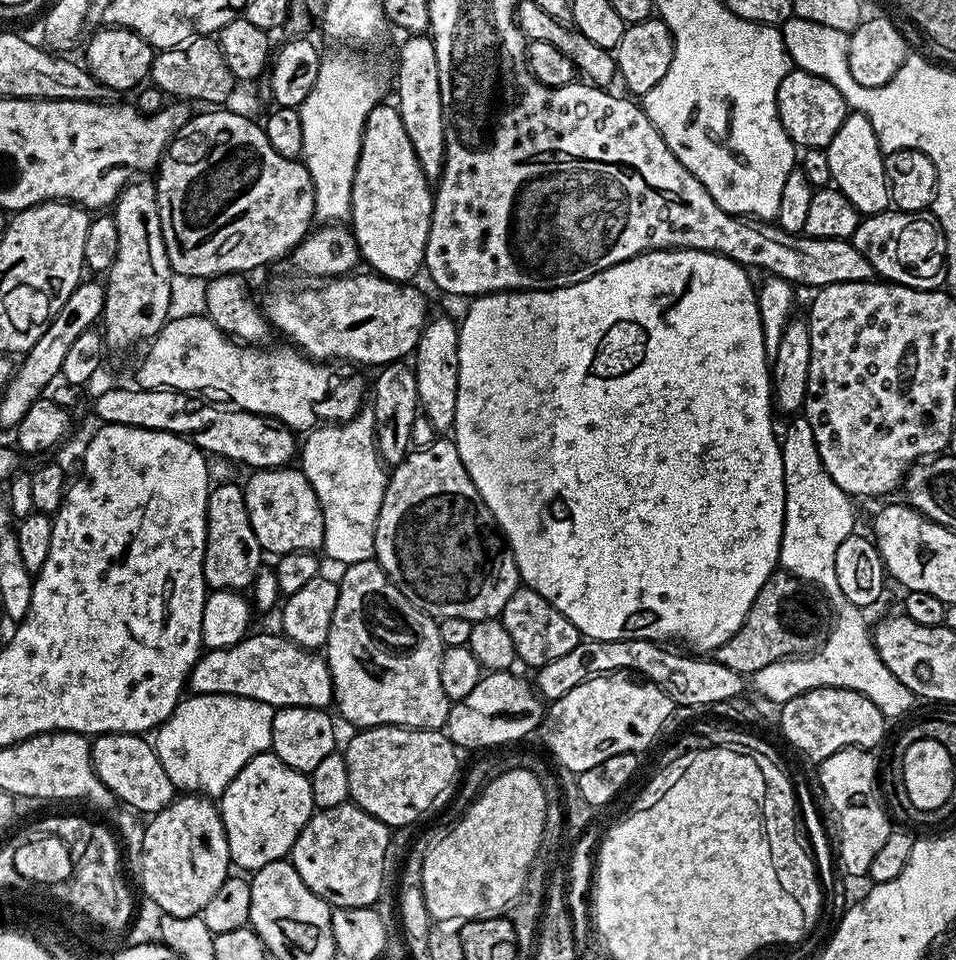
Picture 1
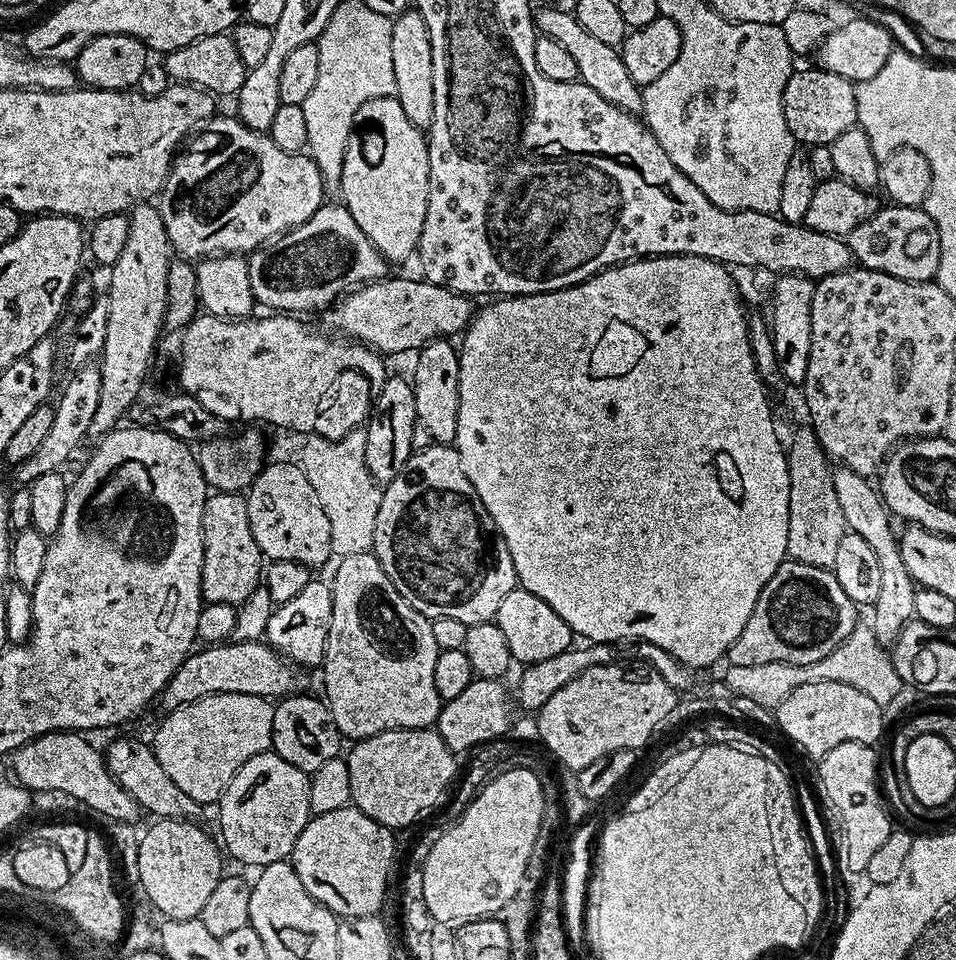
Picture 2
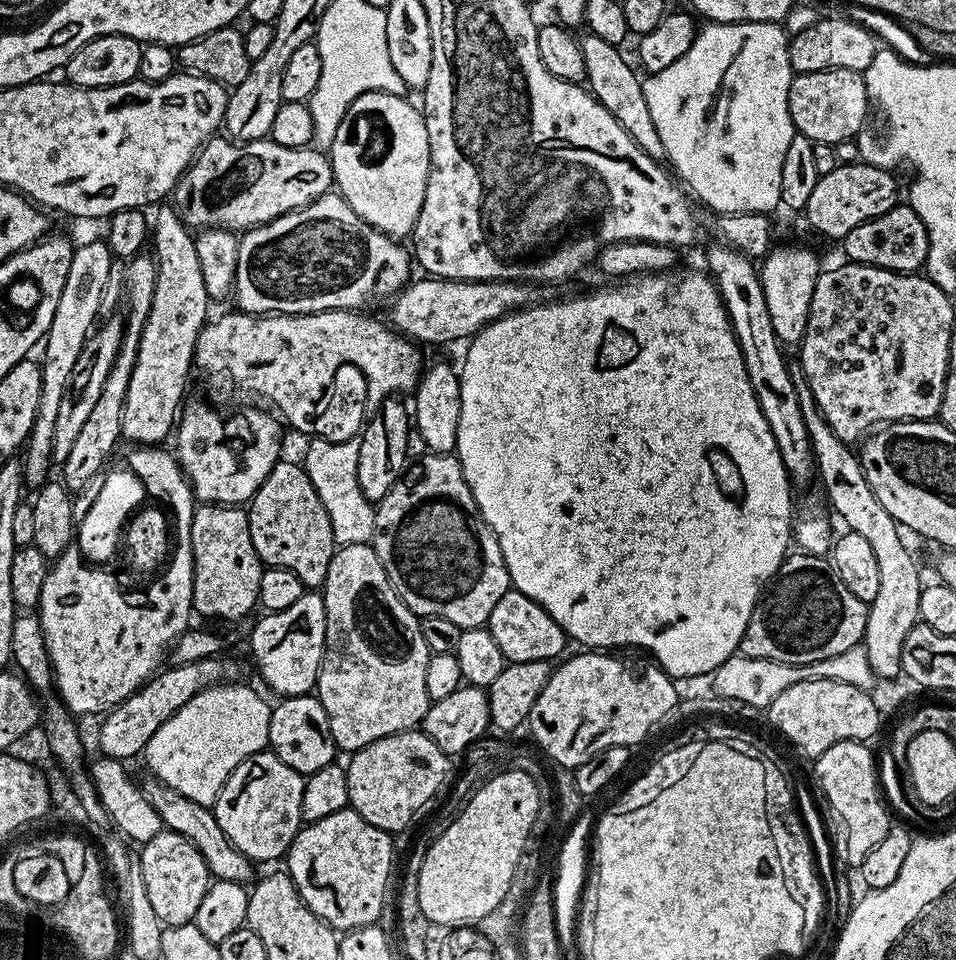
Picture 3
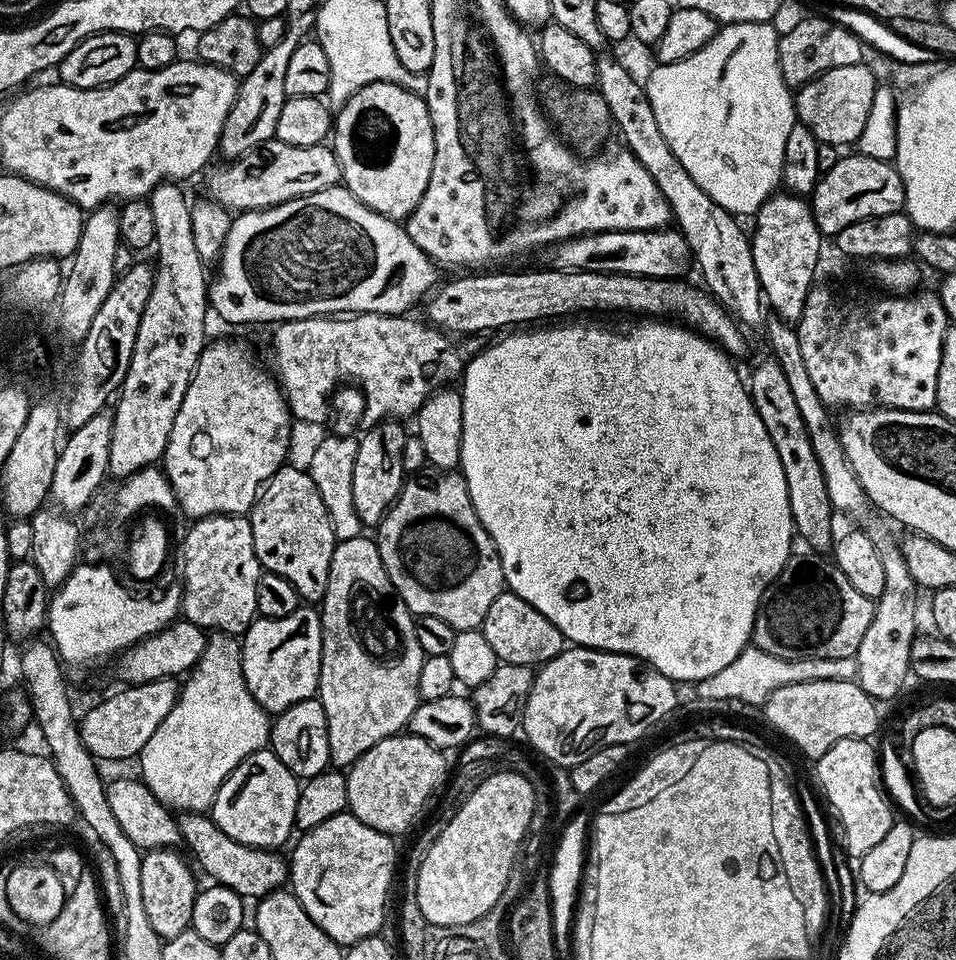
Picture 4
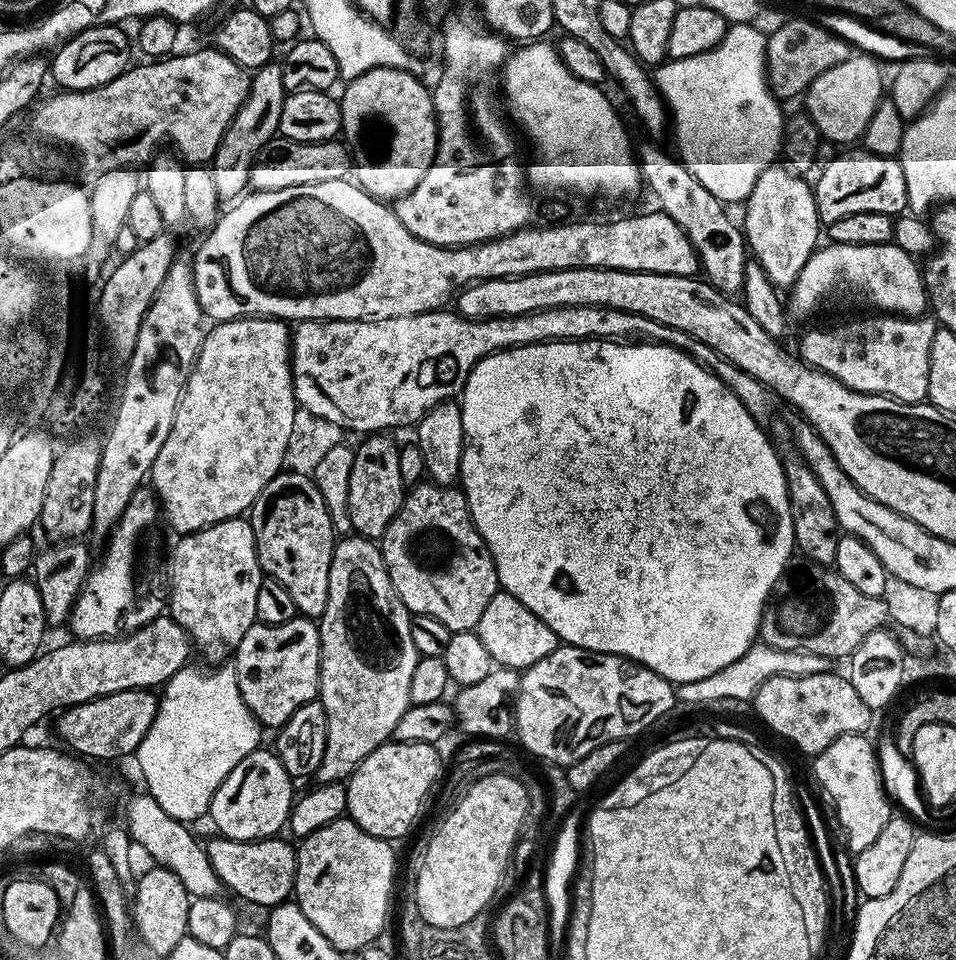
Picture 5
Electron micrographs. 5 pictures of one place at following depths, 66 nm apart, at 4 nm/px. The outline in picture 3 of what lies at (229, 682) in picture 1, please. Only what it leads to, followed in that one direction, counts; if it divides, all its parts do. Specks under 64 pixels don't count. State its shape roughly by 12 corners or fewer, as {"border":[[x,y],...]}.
{"border":[[219,655],[165,667],[103,713],[101,753],[139,757],[158,726],[225,679]]}

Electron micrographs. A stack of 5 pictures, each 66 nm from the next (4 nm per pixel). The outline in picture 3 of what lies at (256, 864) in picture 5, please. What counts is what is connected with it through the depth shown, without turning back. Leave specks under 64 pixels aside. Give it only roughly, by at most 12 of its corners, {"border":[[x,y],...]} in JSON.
{"border":[[155,778],[146,802],[167,831],[202,854],[216,880],[247,885],[253,861],[218,826],[209,805]]}

